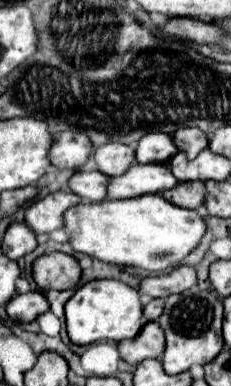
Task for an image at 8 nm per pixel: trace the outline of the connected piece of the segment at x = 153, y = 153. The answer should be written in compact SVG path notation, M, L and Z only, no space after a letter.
M149 132L139 140L137 146L137 162L151 164L151 162L169 162L171 156L175 156L179 148L173 142L171 134L161 132Z

